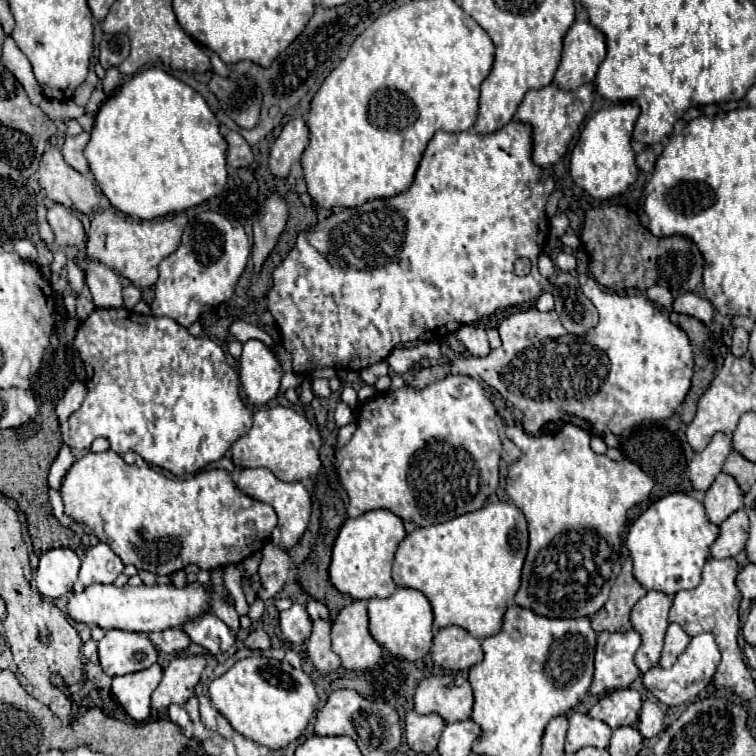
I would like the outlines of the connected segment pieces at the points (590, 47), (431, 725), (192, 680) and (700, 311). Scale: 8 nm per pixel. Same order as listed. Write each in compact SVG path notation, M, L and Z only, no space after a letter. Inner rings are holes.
M575 22L563 42L563 58L553 84L575 92L581 84L593 82L599 64L605 60L605 36L589 22Z
M415 710L405 714L405 740L415 752L433 752L443 732L443 718L439 714L419 716Z
M177 656L171 660L163 672L161 684L151 696L151 706L165 710L171 704L185 706L185 702L195 694L195 686L205 668L203 656Z
M687 292L687 294L679 296L679 298L675 298L673 310L679 312L679 314L693 316L693 318L701 320L703 324L709 324L713 320L713 312L715 312L715 308L713 308L713 304L709 300L697 296L693 292Z

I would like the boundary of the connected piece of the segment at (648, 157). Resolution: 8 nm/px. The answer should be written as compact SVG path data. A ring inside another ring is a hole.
M647 148L643 150L641 154L637 154L637 166L643 170L643 172L651 172L653 166L655 166L655 154Z

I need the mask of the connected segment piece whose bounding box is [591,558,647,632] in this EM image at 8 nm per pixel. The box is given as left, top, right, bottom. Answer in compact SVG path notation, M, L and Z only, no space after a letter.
M631 558L623 562L619 582L613 584L609 600L605 606L591 618L591 626L595 632L627 632L631 630L629 612L635 602L645 596L645 588L631 574Z

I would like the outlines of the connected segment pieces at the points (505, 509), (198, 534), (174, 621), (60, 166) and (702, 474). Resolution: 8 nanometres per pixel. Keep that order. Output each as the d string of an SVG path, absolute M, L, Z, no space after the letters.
M486 502L483 508L441 522L417 528L403 538L393 564L393 582L399 588L413 588L427 596L433 608L433 628L461 626L475 638L487 638L499 632L499 620L507 602L515 596L521 584L521 568L527 556L527 522L523 512L511 502Z
M111 450L99 454L87 452L75 460L63 476L59 492L65 514L71 520L87 526L99 541L107 542L123 564L133 564L137 570L151 574L173 574L189 564L197 564L201 570L237 564L259 552L265 546L265 540L269 542L271 530L277 524L275 510L269 504L245 496L225 470L203 470L189 480L167 478L151 466L125 464L123 458Z
M91 584L83 592L77 592L67 602L67 614L75 622L87 626L95 624L103 630L127 630L127 632L161 632L165 628L181 626L189 618L197 618L205 612L205 606L211 602L211 588L205 590L201 584L189 584L185 588L175 586L129 586L117 588L113 584Z
M55 146L49 148L41 158L39 184L49 200L81 214L91 214L99 206L95 184L87 176L75 172Z
M715 434L703 452L697 452L687 468L687 478L695 490L705 492L723 468L725 458L731 452L731 436Z

